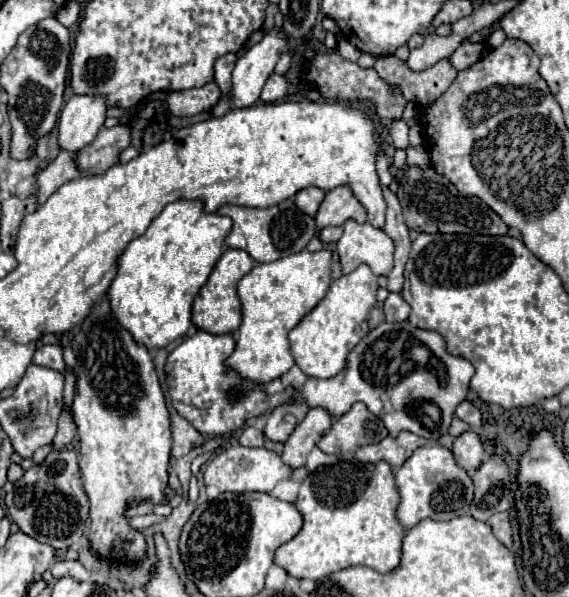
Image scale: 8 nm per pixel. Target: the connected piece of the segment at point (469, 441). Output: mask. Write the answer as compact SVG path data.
M465 432L459 438L455 438L451 452L455 456L455 462L469 474L483 464L483 446L475 432Z

